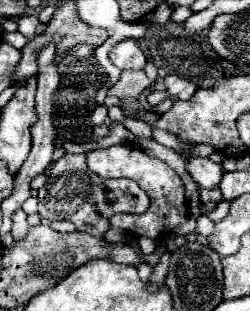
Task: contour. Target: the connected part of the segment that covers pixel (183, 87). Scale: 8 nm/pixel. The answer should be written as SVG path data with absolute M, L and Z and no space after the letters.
M168 75L164 79L164 85L166 85L166 91L170 93L172 99L190 99L196 91L196 85L192 81L180 79L176 75Z

